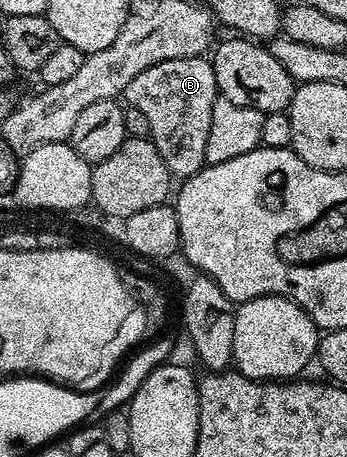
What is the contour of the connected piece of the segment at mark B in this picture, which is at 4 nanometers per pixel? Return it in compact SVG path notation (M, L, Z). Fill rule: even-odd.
M206 56L173 58L152 64L152 68L144 68L144 72L128 84L124 95L129 105L144 112L150 129L149 139L156 152L160 152L170 175L178 180L196 176L196 172L207 165L208 128L212 128L212 108L218 97L214 63Z

